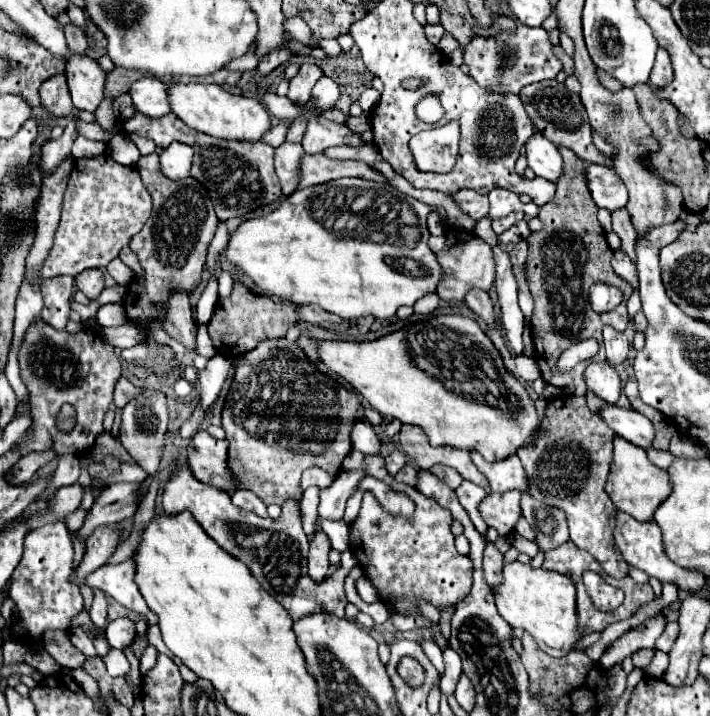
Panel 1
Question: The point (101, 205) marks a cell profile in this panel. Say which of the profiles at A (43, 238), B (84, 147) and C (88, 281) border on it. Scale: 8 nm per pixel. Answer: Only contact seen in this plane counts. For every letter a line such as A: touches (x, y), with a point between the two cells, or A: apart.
A: touches (56, 226)
B: touches (91, 156)
C: touches (87, 269)

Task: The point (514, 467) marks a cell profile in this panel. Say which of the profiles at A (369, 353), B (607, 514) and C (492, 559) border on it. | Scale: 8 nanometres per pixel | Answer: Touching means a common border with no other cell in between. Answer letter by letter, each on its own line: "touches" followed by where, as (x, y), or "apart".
A: touches (491, 461)
B: touches (524, 471)
C: apart

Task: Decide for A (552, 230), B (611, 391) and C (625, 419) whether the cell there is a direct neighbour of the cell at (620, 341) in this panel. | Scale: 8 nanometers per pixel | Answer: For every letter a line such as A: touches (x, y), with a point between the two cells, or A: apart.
A: touches (612, 327)
B: touches (611, 364)
C: apart

